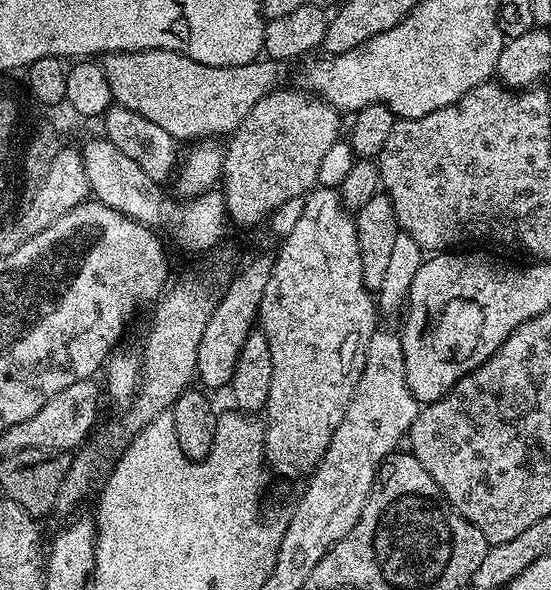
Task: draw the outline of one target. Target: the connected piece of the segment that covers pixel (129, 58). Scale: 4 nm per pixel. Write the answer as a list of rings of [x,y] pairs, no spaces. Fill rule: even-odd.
[[[158,47],[157,49],[145,49],[144,51],[118,51],[112,55],[102,56],[103,72],[109,81],[109,89],[111,90],[112,100],[118,106],[125,109],[133,109],[133,113],[141,113],[141,117],[153,121],[153,125],[161,125],[161,129],[165,129],[165,133],[169,133],[176,141],[198,141],[200,139],[209,139],[212,137],[229,137],[237,129],[237,125],[241,125],[241,121],[245,121],[249,109],[253,109],[253,105],[257,105],[257,101],[261,101],[261,97],[268,95],[270,91],[276,90],[280,86],[279,83],[286,73],[288,64],[277,59],[268,59],[260,57],[254,61],[249,61],[245,65],[233,65],[232,67],[214,67],[213,65],[205,65],[195,58],[194,54],[186,53],[183,55],[182,50],[170,51],[167,47]]]

